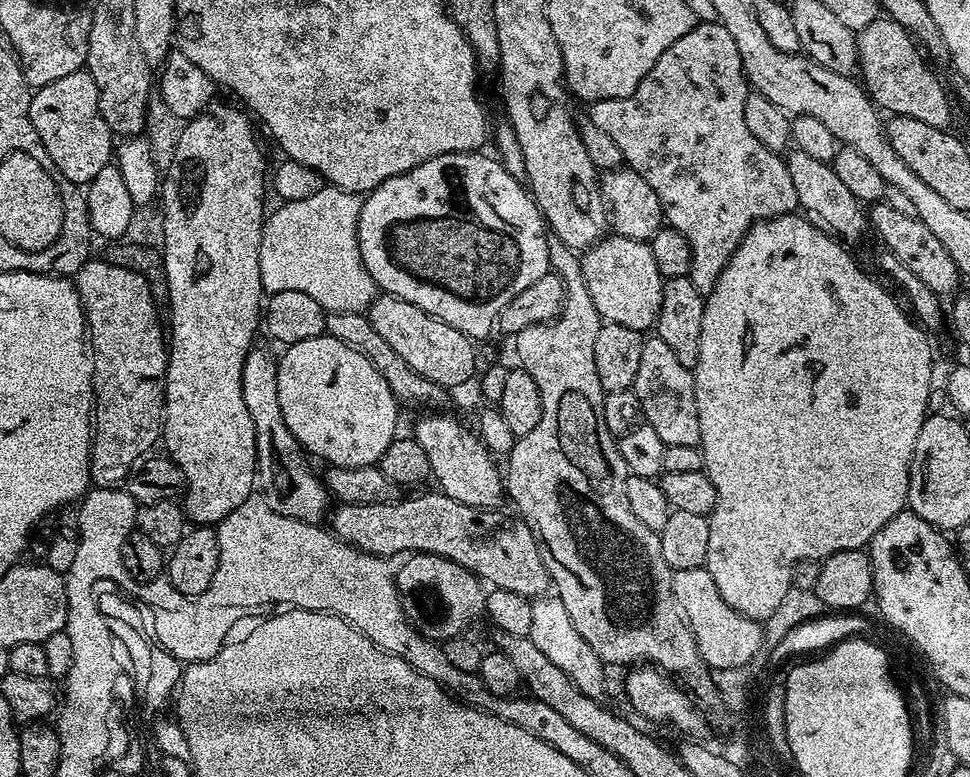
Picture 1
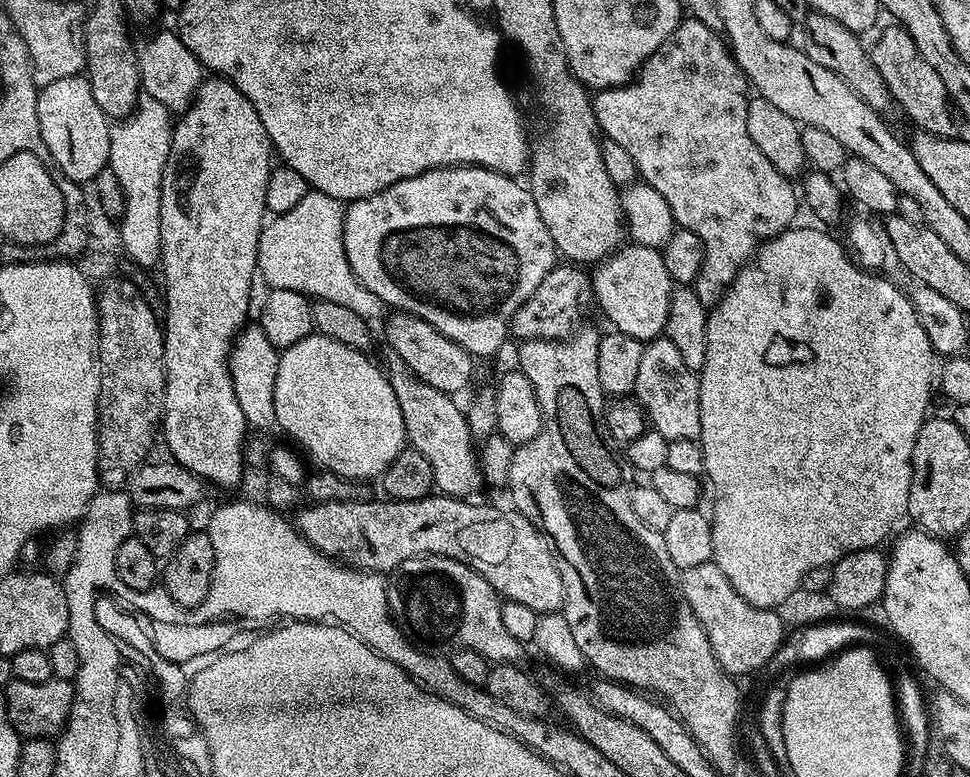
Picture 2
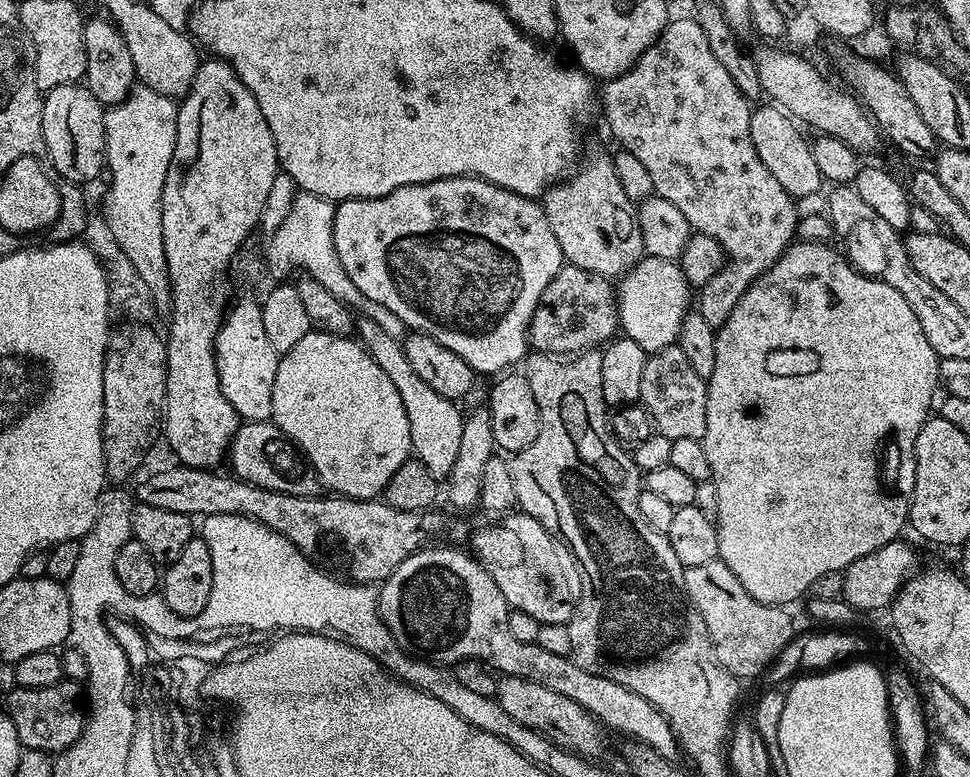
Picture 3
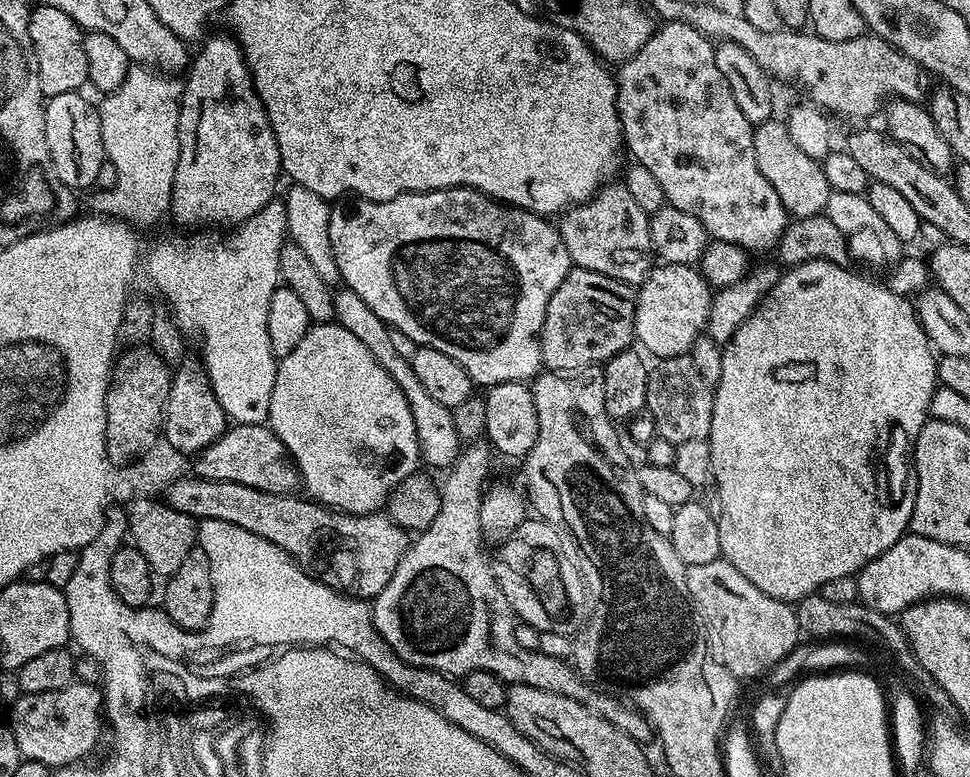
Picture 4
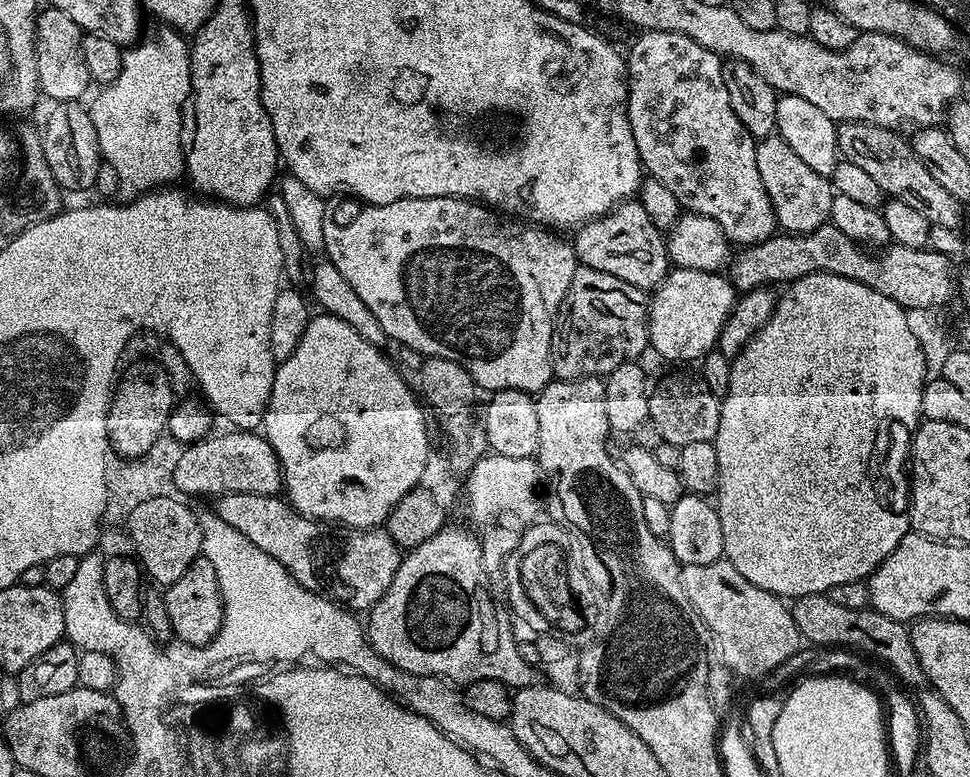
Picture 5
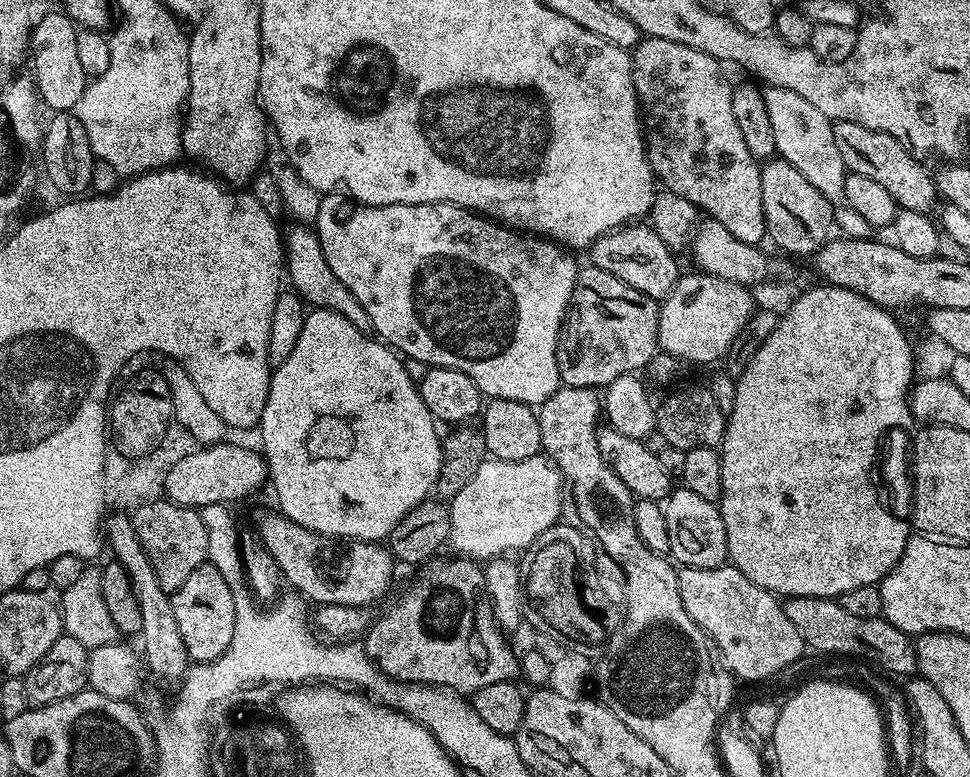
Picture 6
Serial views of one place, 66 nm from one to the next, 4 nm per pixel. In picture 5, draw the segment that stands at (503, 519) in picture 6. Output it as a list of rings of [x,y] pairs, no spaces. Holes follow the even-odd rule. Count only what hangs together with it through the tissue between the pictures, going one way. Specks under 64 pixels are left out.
[[[486,454],[474,466],[474,470],[466,477],[468,483],[468,516],[476,524],[488,524],[500,516],[503,508],[509,508],[516,516],[528,516],[536,508],[536,483],[542,480],[538,464],[533,457],[506,458],[495,454]]]

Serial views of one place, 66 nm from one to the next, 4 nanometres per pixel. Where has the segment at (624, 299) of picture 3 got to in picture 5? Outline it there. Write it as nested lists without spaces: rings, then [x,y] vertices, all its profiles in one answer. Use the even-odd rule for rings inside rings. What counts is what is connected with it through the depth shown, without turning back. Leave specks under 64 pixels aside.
[[[673,267],[651,293],[648,306],[648,343],[664,360],[703,361],[720,343],[720,335],[738,293],[727,275]]]

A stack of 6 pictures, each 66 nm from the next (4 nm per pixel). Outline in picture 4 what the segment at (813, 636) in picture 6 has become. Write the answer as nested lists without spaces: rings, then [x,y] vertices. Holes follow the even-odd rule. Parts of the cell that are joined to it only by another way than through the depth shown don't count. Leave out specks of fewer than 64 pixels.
[[[812,593],[797,601],[796,616],[799,619],[799,626],[805,635],[812,635],[818,640],[830,640],[833,638],[858,638],[854,636],[864,636],[878,644],[886,646],[895,656],[901,668],[908,674],[911,689],[921,698],[926,698],[936,707],[936,710],[948,710],[953,707],[953,702],[938,685],[937,680],[920,662],[909,646],[904,629],[899,621],[880,611],[871,610],[859,601],[854,603],[827,602],[819,593]]]

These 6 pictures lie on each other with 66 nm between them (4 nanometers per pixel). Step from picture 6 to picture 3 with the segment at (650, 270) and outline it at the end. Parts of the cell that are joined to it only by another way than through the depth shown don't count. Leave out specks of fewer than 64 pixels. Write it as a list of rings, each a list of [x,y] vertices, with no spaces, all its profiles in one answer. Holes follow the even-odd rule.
[[[611,151],[590,153],[588,161],[584,165],[581,163],[574,174],[549,187],[542,197],[542,207],[546,222],[550,222],[550,230],[554,230],[554,238],[558,238],[558,246],[562,246],[567,263],[599,276],[619,278],[635,266],[636,261],[645,255],[645,250],[637,205],[626,198],[626,190],[622,190],[622,182],[618,178],[618,170],[614,170],[612,157]]]

